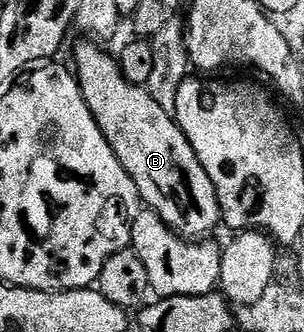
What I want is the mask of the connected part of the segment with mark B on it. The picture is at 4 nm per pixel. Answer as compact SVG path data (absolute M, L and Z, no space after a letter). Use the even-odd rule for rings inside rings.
M95 41L80 42L76 46L76 66L74 73L79 81L81 94L85 98L90 112L98 128L112 145L112 151L118 156L122 168L126 168L128 175L134 180L138 197L147 209L155 210L157 216L181 238L200 240L222 222L220 205L212 178L206 176L204 164L198 160L196 147L192 146L181 132L175 117L164 110L161 104L148 94L144 86L136 86L124 78L120 70L119 61L108 54Z

